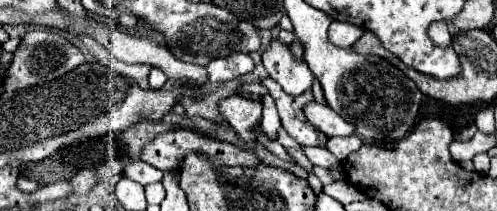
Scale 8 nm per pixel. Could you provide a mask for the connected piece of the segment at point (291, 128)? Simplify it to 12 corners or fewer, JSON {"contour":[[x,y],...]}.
{"contour":[[272,78],[262,86],[276,100],[286,132],[306,146],[326,146],[326,136],[304,118],[302,106],[312,90],[298,98],[286,94]]}

